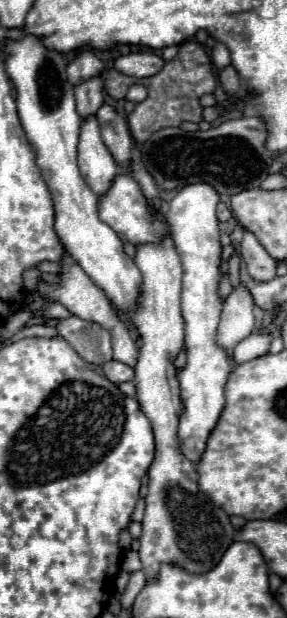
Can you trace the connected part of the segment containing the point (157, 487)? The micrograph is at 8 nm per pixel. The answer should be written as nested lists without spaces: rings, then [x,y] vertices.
[[[170,235],[160,243],[136,245],[134,263],[142,273],[140,299],[132,315],[142,337],[140,357],[134,369],[134,385],[140,409],[150,419],[156,439],[156,457],[148,471],[148,495],[138,551],[144,563],[142,571],[146,577],[152,577],[160,563],[174,563],[186,571],[204,573],[210,571],[234,543],[234,527],[230,525],[228,515],[198,489],[196,465],[184,457],[176,435],[182,403],[172,361],[184,347],[184,319],[180,315],[182,265]]]

